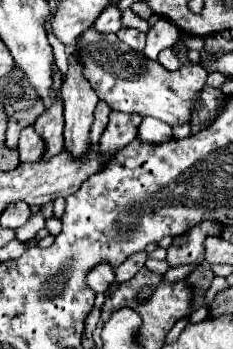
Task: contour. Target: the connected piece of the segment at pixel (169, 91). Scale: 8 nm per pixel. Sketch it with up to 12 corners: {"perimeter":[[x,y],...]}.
{"perimeter":[[115,34],[73,56],[111,110],[169,126],[191,118],[207,70],[167,72]]}

